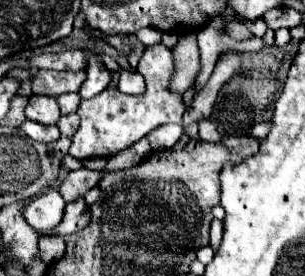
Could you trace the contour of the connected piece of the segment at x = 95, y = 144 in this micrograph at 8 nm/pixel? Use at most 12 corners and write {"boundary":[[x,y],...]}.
{"boundary":[[145,48],[137,72],[147,90],[117,88],[81,100],[69,154],[109,158],[161,124],[183,124],[171,92],[173,50]]}

